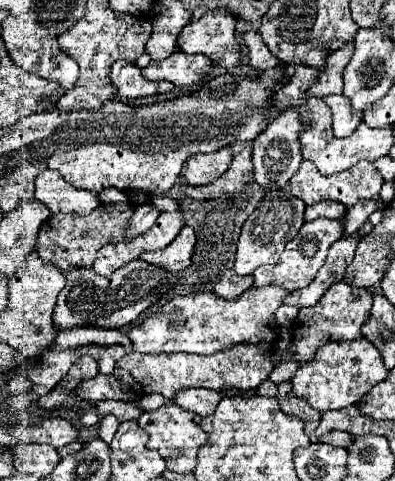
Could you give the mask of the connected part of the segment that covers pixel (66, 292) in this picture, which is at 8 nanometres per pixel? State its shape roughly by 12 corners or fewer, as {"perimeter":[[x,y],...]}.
{"perimeter":[[131,260],[67,272],[55,328],[123,328],[179,282]]}

